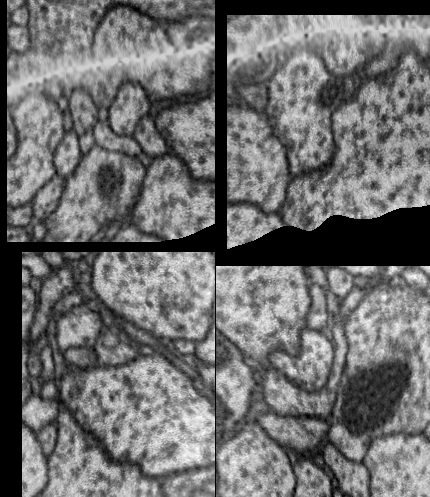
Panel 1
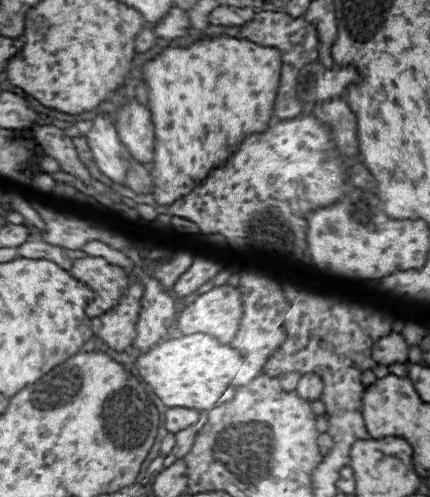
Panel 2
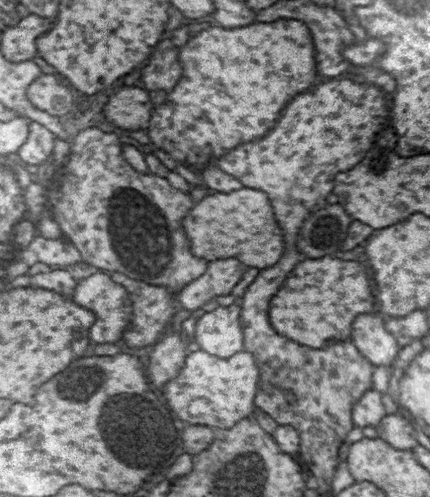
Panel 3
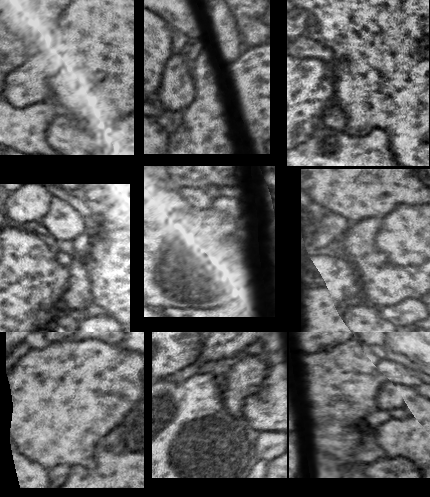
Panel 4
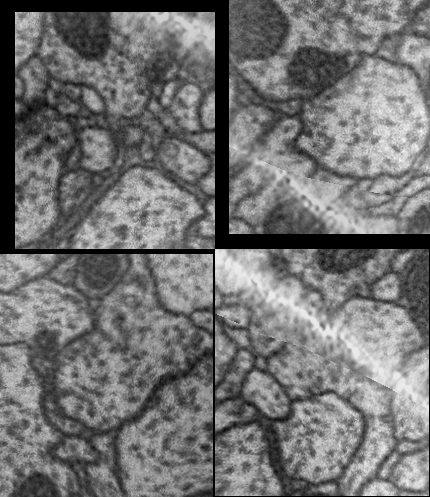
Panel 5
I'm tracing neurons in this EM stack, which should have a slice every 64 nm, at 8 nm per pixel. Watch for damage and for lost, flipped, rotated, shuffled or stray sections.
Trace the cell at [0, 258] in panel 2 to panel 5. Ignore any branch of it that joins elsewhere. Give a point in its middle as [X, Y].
[396, 203]

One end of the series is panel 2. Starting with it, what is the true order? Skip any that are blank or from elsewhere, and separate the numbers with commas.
2, 1, 5, 3, 4

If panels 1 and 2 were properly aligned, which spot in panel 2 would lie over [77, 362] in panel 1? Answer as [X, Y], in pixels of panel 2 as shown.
[141, 179]

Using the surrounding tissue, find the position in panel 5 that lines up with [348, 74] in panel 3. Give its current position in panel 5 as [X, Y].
[87, 432]

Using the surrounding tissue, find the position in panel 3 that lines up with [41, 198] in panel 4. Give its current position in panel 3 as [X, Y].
[24, 128]

